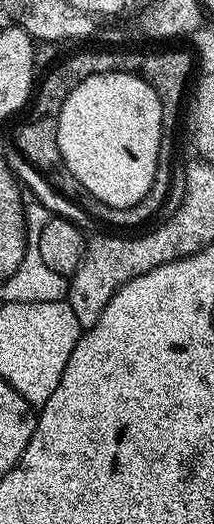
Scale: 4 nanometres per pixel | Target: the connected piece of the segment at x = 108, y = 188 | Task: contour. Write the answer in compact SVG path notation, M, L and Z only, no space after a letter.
M101 73L100 75L92 75L89 81L80 83L80 87L76 87L76 91L72 91L72 95L68 95L68 99L64 99L64 107L59 111L56 120L58 123L56 139L60 143L60 155L64 155L64 163L68 167L68 171L72 171L72 175L76 175L78 182L88 191L92 191L92 195L96 195L96 199L100 199L112 207L132 207L136 203L140 203L140 199L144 199L144 195L148 195L153 180L156 179L157 161L160 155L164 130L162 128L162 105L160 99L146 80L134 73Z

